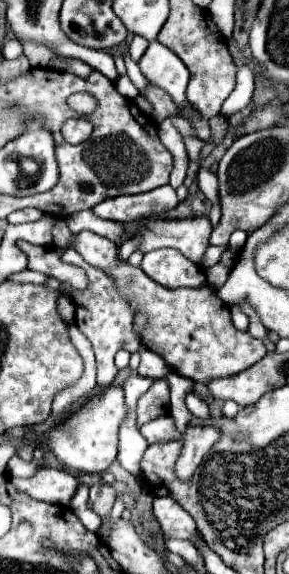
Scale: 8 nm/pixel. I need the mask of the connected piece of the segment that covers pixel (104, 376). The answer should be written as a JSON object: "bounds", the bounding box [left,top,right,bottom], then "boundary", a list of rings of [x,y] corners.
{"bounds":[62,249,140,387],"boundary":[[[74,249],[64,251],[62,257],[64,257],[64,261],[70,261],[70,263],[82,267],[86,271],[86,275],[88,275],[88,287],[84,291],[72,289],[72,301],[74,301],[74,307],[76,307],[74,319],[76,319],[76,325],[80,327],[80,331],[88,337],[88,341],[94,347],[96,363],[98,363],[98,385],[100,387],[108,387],[114,381],[116,373],[118,373],[118,369],[114,365],[116,351],[125,349],[130,353],[134,353],[140,347],[140,341],[136,339],[136,333],[132,331],[132,309],[118,295],[116,283],[112,283],[112,279],[106,277],[100,269],[88,265]]]}

